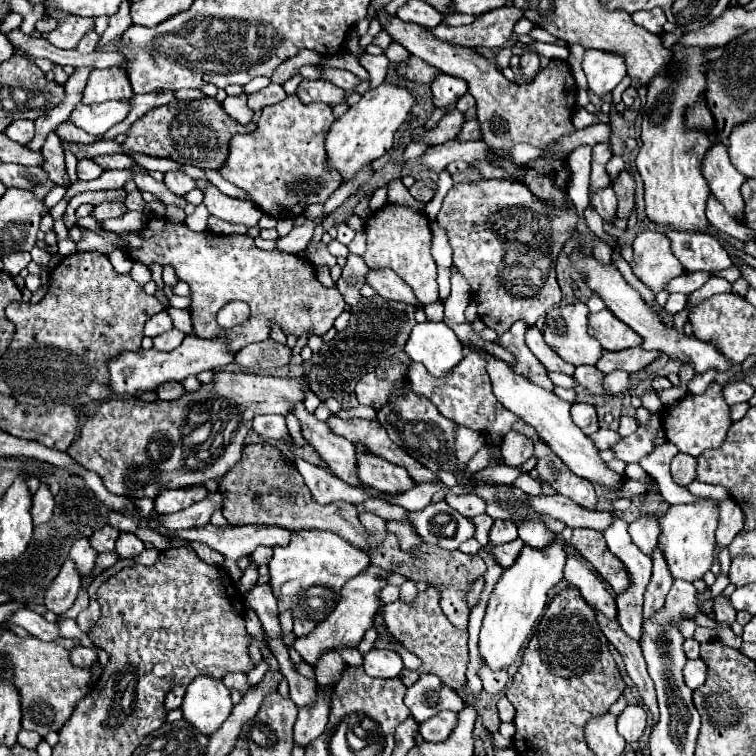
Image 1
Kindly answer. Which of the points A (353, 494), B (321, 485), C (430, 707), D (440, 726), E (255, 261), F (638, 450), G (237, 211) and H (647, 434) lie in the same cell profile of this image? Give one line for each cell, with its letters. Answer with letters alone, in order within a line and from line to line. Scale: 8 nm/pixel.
A B
C
D
E
F H
G

